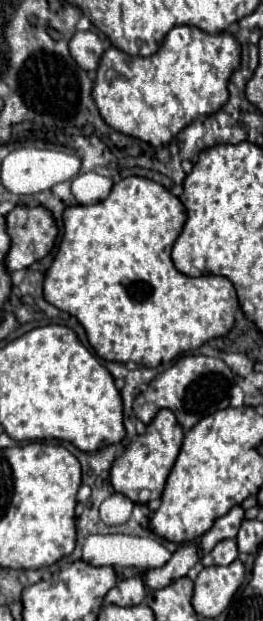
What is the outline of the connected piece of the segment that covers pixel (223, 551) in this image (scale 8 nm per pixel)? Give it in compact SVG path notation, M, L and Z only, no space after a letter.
M234 539L220 541L210 553L202 555L202 565L230 565L238 557L238 547Z

